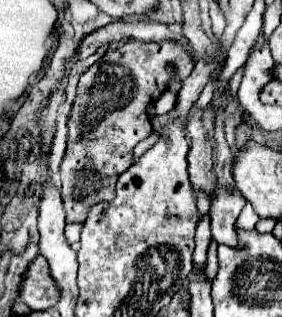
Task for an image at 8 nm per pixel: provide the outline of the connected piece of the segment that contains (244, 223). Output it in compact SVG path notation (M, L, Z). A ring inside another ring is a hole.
M246 204L246 206L244 206L244 210L240 212L238 220L236 220L236 226L238 226L238 228L242 228L242 230L254 230L256 222L258 222L258 216L256 216L254 208L252 208L250 204Z

